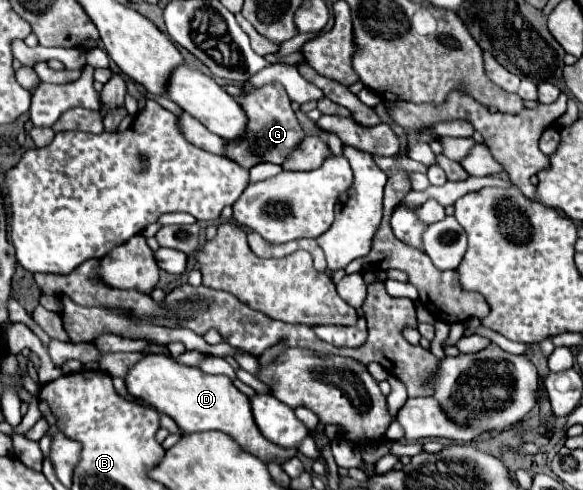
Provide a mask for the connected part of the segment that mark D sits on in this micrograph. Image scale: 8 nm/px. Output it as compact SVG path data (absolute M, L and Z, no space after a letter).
M151 355L135 363L129 373L125 375L127 389L131 395L137 399L143 399L145 403L151 403L157 411L169 415L179 429L189 435L197 431L207 431L207 429L219 429L231 435L247 453L257 455L261 461L271 463L275 461L277 465L283 465L287 459L291 459L295 453L287 451L271 441L267 441L261 433L259 427L253 421L251 413L251 399L243 395L229 377L225 375L207 375L201 369L181 365L173 361L171 357L165 355Z

